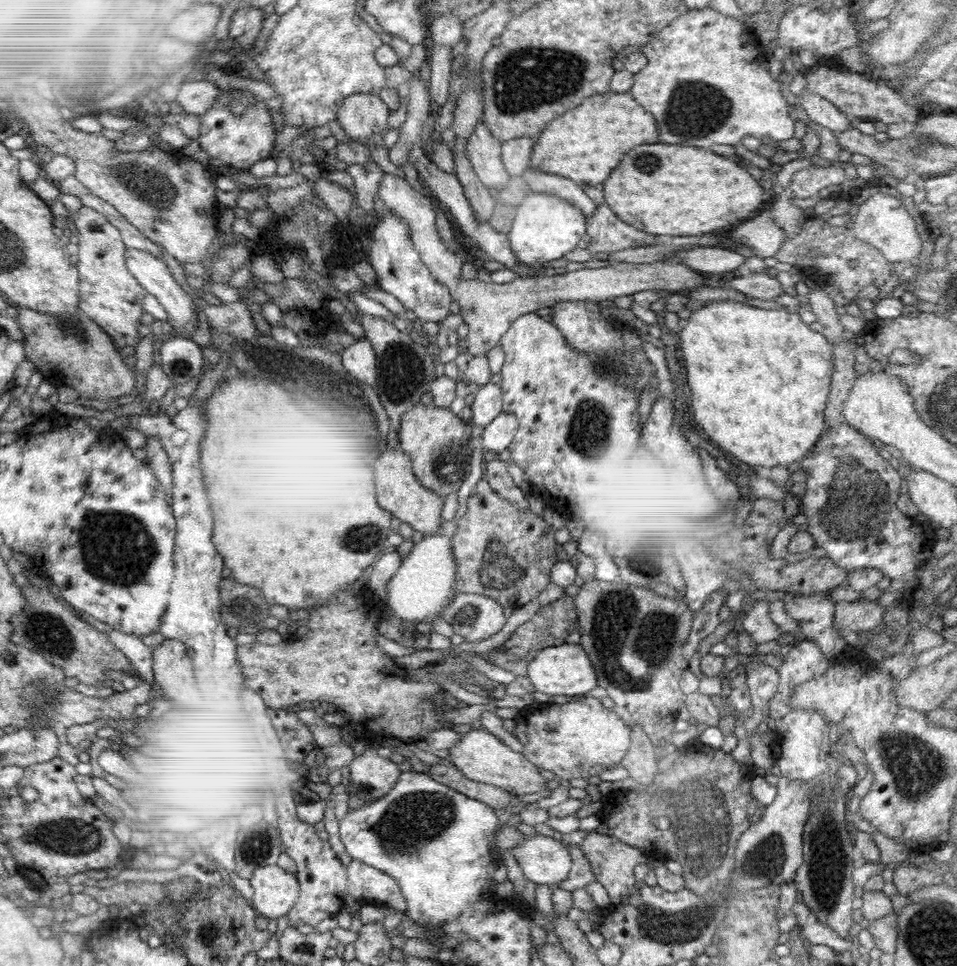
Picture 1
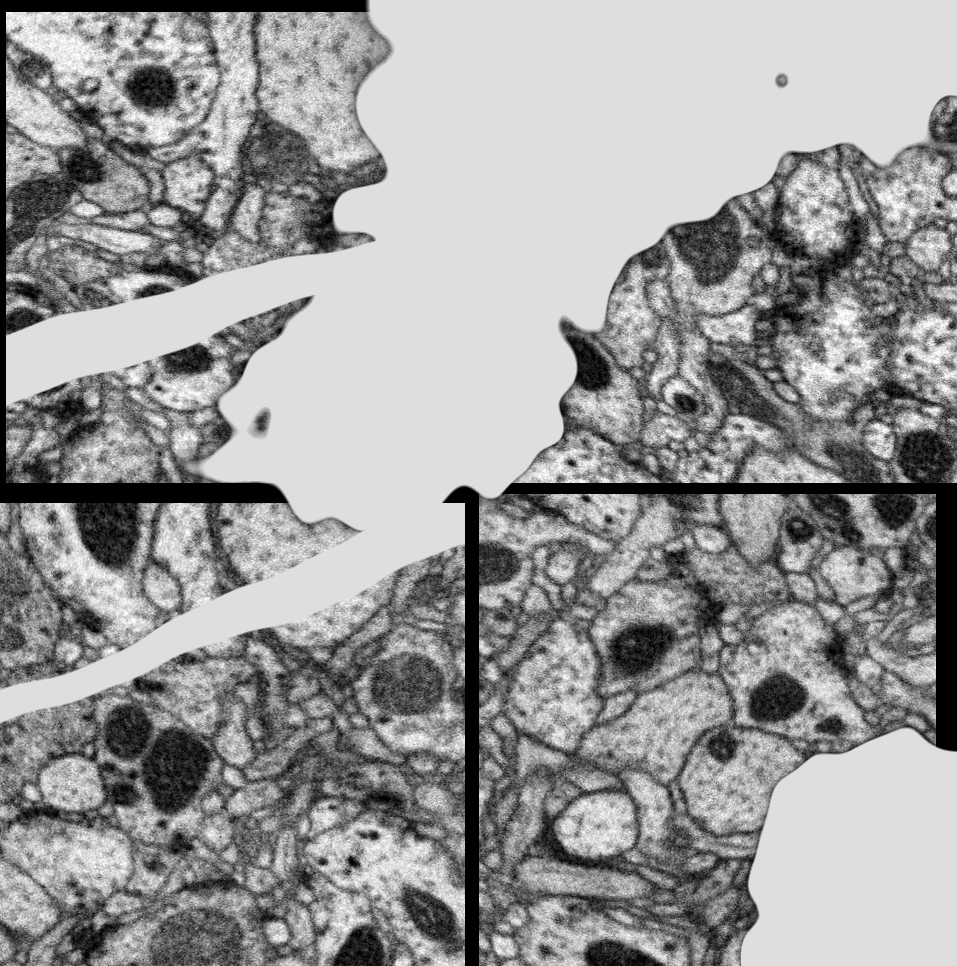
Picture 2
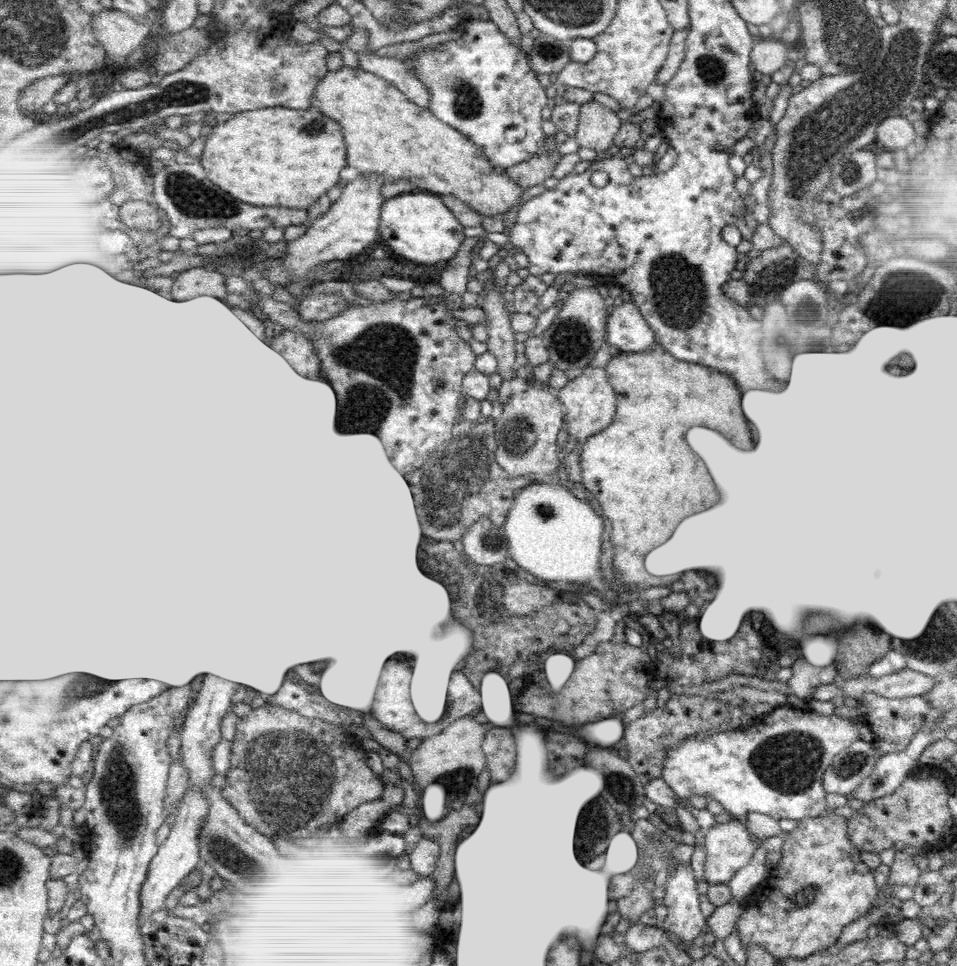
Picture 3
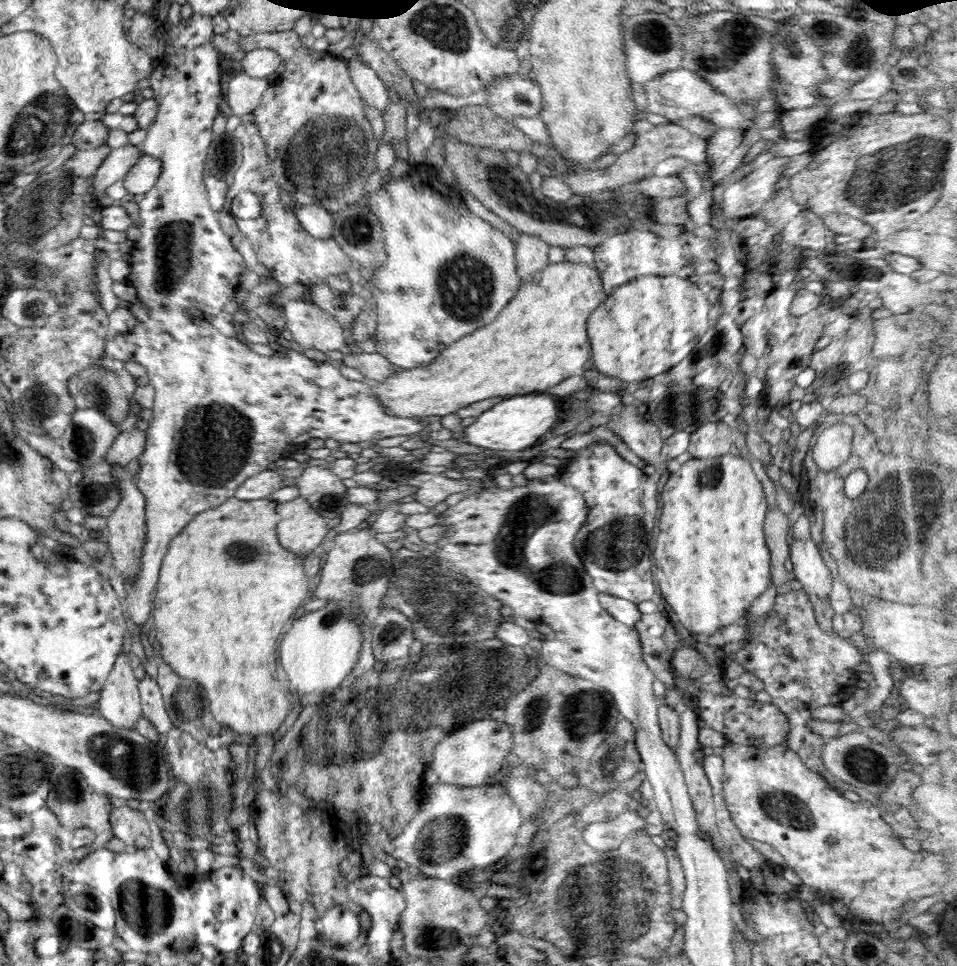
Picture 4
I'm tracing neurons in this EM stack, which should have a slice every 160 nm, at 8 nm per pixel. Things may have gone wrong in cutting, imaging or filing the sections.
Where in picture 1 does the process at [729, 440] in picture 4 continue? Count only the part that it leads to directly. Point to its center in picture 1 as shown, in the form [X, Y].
[763, 287]

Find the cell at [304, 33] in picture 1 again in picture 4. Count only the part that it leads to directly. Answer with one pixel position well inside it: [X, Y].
[281, 246]

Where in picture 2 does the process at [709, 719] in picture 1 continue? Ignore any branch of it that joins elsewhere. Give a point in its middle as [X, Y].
[216, 833]

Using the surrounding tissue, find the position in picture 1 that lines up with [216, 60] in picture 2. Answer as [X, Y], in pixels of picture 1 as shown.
[173, 511]

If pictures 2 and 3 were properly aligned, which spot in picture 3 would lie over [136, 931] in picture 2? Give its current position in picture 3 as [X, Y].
[344, 759]

